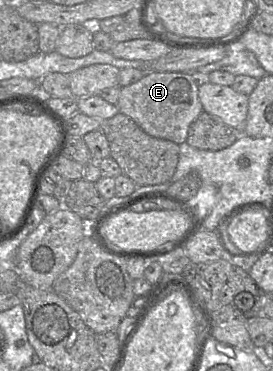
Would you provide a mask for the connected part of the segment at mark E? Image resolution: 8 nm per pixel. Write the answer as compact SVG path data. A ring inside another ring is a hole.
M148 71L137 82L121 87L117 103L118 110L134 120L148 135L170 140L180 145L186 142L189 127L203 112L203 106L198 95L198 87L192 75L185 72Z

